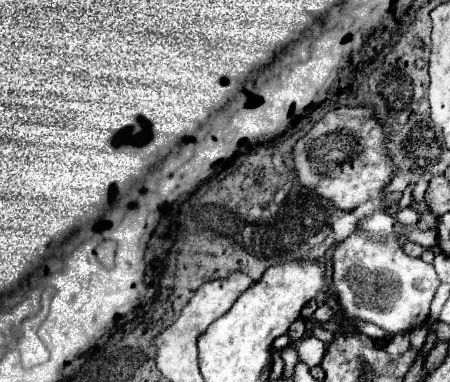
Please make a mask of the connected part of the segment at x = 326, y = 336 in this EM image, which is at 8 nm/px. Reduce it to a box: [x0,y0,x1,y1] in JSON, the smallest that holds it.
[305,319,334,343]

